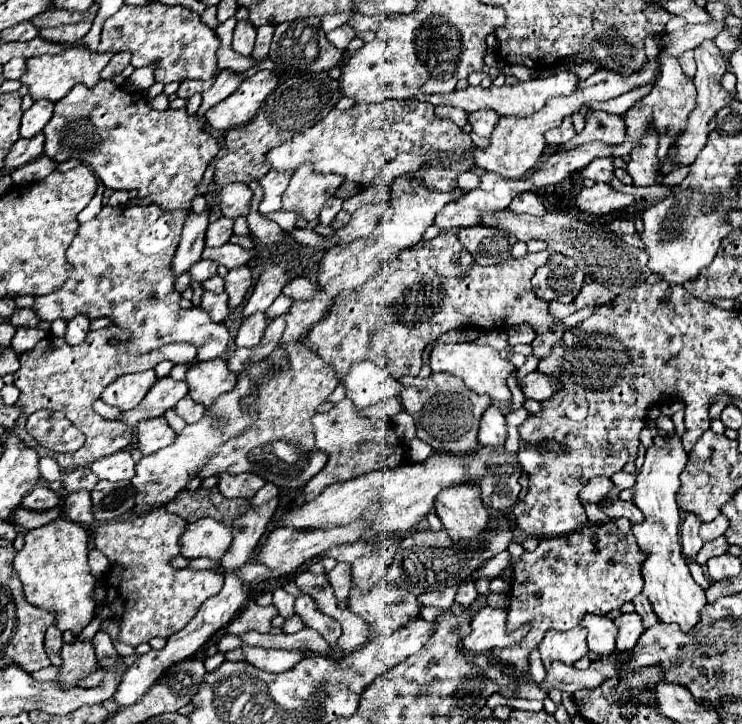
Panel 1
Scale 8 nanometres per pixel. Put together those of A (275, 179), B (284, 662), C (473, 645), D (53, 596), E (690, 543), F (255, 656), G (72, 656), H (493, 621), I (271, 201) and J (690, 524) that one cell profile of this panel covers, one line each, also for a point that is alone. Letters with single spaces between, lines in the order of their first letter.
A I
B F
C H
D
E J
G

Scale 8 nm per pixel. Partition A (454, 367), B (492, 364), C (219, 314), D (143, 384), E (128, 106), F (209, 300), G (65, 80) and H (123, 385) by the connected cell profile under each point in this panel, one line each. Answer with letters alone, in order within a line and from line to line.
A B
C F
D H
E
G

